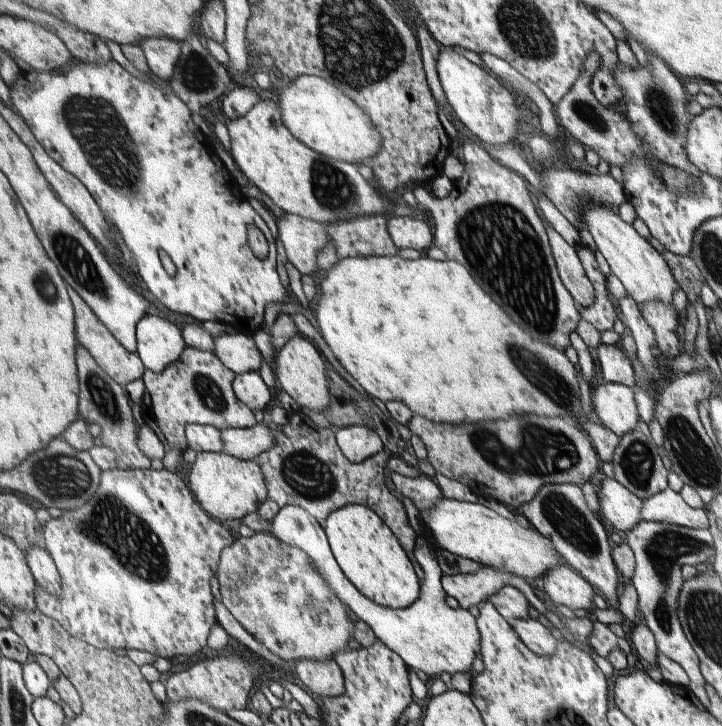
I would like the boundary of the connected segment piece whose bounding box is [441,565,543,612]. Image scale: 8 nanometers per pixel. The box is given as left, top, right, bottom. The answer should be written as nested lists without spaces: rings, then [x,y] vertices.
[[[483,565],[475,574],[455,576],[443,574],[441,583],[446,594],[456,598],[460,608],[469,611],[473,608],[479,609],[482,603],[496,595],[506,585],[521,589],[534,608],[540,612],[543,610],[543,603],[534,594],[534,589],[528,585],[528,580],[506,571],[496,570],[494,567]]]

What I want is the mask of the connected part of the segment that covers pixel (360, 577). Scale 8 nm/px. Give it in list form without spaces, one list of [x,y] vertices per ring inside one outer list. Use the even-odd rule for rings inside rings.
[[[346,505],[332,512],[323,525],[337,563],[370,600],[387,609],[405,609],[417,602],[421,596],[421,586],[418,586],[420,582],[414,566],[392,530],[372,509],[362,505]]]

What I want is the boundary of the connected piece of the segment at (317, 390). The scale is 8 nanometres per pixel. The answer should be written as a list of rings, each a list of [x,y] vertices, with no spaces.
[[[302,336],[292,338],[282,349],[276,350],[275,363],[276,386],[285,390],[299,405],[319,413],[324,413],[331,406],[328,369],[312,342]]]

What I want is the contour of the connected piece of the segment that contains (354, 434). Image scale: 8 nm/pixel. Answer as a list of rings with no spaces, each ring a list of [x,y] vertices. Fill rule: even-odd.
[[[362,425],[336,430],[336,439],[344,455],[354,463],[360,464],[368,457],[385,452],[378,433]]]

